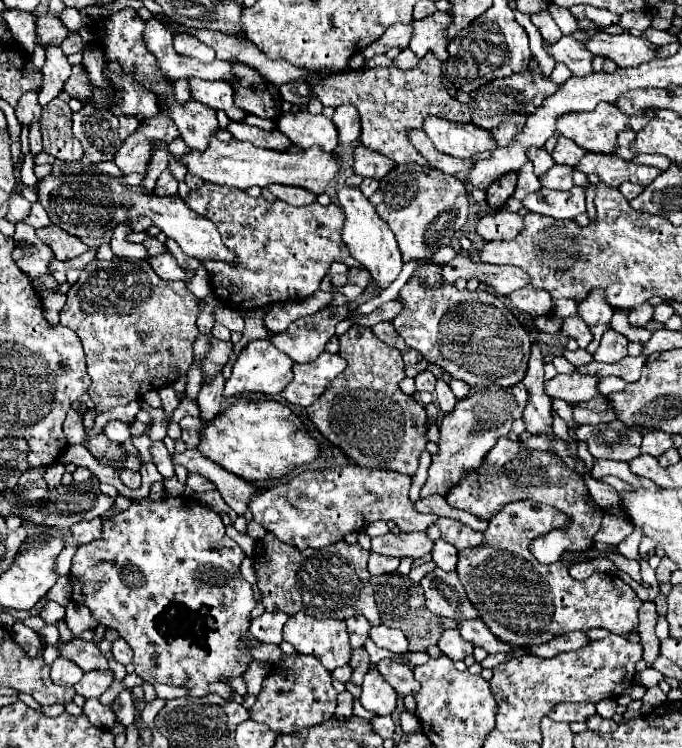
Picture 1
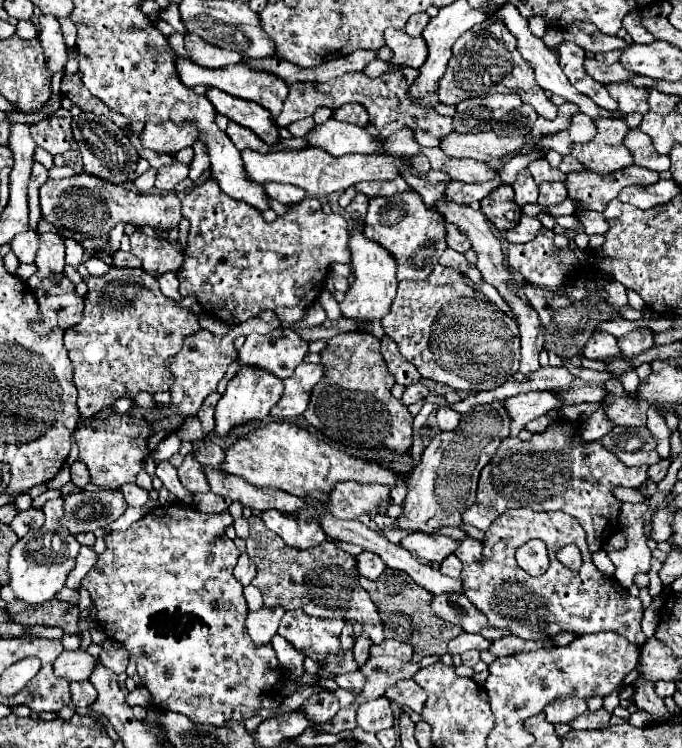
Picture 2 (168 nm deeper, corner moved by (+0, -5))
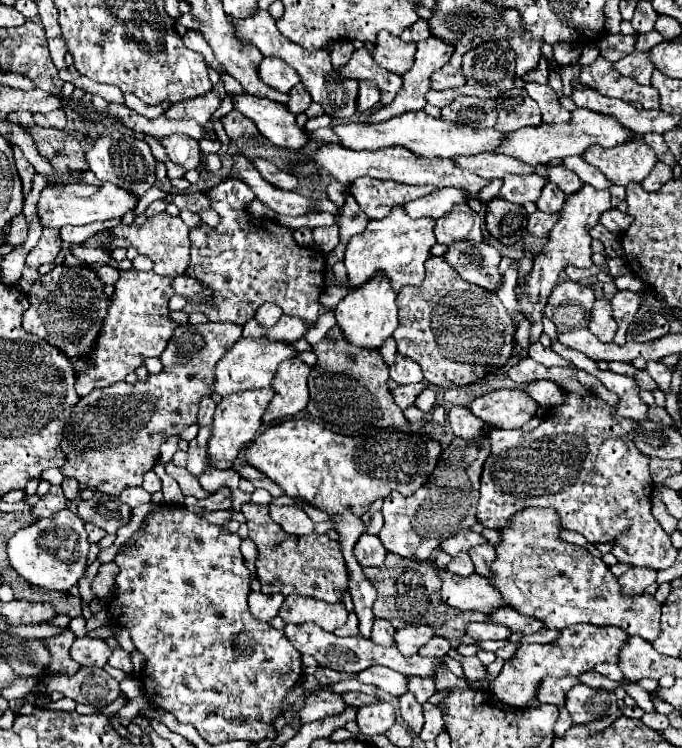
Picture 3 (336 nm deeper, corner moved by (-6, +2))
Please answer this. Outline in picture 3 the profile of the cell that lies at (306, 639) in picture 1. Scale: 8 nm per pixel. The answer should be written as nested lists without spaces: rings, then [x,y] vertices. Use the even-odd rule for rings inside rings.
[[[288,595],[278,613],[286,623],[302,625],[302,623],[316,623],[324,631],[334,631],[342,627],[348,619],[348,611],[342,603],[326,603],[320,599],[312,599],[306,595]]]

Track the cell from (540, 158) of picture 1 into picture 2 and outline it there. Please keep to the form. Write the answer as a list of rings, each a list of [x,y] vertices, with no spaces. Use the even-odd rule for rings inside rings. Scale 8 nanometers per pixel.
[[[546,158],[532,160],[530,166],[528,166],[528,170],[530,170],[530,174],[534,176],[534,180],[536,180],[538,184],[542,184],[542,182],[554,182],[554,180],[564,180],[564,178],[566,178],[558,168],[552,168],[552,166],[546,162]]]

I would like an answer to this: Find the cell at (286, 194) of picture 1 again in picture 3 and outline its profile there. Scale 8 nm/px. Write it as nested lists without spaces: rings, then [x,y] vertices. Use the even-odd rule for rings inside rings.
[[[252,159],[252,165],[254,165],[254,169],[258,169],[260,175],[262,175],[268,183],[272,183],[274,187],[278,187],[278,189],[288,189],[288,191],[294,191],[294,189],[296,189],[298,179],[292,177],[292,175],[288,175],[288,173],[284,173],[282,169],[278,169],[272,161]]]

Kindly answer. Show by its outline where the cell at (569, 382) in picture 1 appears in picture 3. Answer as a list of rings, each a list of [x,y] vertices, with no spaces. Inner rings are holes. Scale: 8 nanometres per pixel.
[[[498,389],[476,397],[468,409],[490,427],[520,429],[534,417],[538,403],[520,389]]]

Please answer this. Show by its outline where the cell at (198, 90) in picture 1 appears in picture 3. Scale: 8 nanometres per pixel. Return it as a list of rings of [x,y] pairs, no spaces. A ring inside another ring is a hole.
[[[246,93],[234,97],[234,105],[242,115],[256,123],[270,143],[284,149],[302,149],[308,143],[308,135],[296,125],[296,117],[286,109],[286,105]]]

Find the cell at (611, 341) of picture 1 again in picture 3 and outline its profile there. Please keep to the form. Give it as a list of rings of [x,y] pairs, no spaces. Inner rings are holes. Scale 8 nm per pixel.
[[[596,299],[590,311],[590,325],[588,331],[594,333],[600,341],[612,341],[616,333],[616,321],[612,317],[612,307],[608,299]]]

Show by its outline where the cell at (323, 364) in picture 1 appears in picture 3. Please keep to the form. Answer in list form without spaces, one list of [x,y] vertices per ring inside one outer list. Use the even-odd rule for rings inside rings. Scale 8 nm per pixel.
[[[290,359],[282,361],[276,369],[276,375],[270,383],[274,397],[268,403],[266,413],[262,415],[262,423],[272,423],[274,419],[284,419],[300,413],[308,405],[308,373],[310,365]]]

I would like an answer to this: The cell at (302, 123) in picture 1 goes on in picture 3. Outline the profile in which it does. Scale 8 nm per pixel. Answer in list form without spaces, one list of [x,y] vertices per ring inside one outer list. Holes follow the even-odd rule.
[[[408,111],[400,117],[368,125],[368,123],[340,123],[334,127],[336,135],[342,139],[342,145],[348,149],[382,149],[386,145],[400,145],[420,153],[422,157],[460,157],[460,155],[480,155],[494,153],[504,139],[504,133],[498,129],[470,129],[458,127],[452,121],[430,117],[424,111]]]

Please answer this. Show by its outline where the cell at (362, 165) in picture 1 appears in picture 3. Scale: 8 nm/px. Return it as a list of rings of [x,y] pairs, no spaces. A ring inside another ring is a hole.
[[[358,177],[350,185],[350,193],[354,195],[360,209],[372,219],[384,219],[392,207],[414,201],[416,197],[424,197],[432,193],[432,185],[402,185],[394,181],[380,181],[370,177]]]

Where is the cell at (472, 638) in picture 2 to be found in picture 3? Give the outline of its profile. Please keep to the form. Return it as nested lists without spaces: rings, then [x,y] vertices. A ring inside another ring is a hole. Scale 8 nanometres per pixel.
[[[490,619],[482,623],[472,622],[468,627],[466,627],[466,633],[470,633],[476,641],[486,641],[486,640],[504,640],[510,637],[510,629],[504,627],[504,625],[498,625]]]

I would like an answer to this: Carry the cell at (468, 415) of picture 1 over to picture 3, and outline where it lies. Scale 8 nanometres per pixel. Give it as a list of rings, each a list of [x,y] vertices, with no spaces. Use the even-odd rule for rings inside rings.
[[[456,437],[448,447],[444,447],[440,465],[434,469],[428,485],[420,487],[412,497],[390,495],[384,499],[384,505],[380,509],[384,515],[384,527],[378,537],[386,551],[414,561],[430,559],[446,537],[452,537],[464,527],[472,527],[476,523],[480,473],[488,455],[488,439],[484,439],[484,449],[476,449],[474,445],[468,445]]]

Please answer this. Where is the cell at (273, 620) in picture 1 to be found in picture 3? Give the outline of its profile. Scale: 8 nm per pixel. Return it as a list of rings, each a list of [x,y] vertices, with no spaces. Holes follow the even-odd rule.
[[[252,591],[248,597],[248,607],[256,619],[270,621],[278,615],[282,601],[284,601],[284,595],[280,595],[280,593],[264,595],[262,591]]]

